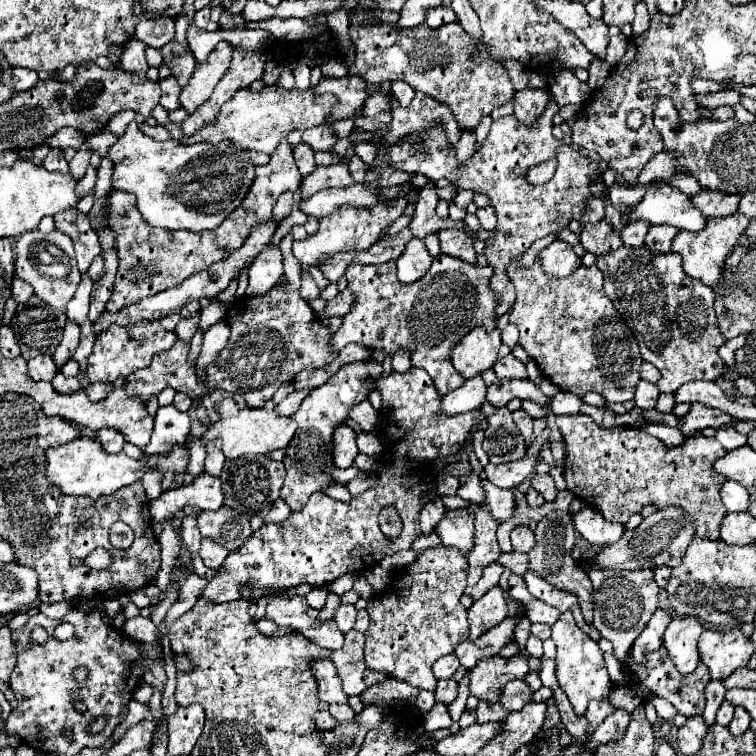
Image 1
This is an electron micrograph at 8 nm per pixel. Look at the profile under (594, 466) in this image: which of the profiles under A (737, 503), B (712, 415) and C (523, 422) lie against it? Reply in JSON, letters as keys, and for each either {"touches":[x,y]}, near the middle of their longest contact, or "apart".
{"A":{"touches":[721,498]},"B":{"touches":[694,431]},"C":"apart"}

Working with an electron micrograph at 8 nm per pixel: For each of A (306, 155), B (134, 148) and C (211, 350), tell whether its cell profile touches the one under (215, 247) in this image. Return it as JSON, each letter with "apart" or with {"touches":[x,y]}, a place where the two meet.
{"A":{"touches":[295,164]},"B":{"touches":[185,229]},"C":"apart"}

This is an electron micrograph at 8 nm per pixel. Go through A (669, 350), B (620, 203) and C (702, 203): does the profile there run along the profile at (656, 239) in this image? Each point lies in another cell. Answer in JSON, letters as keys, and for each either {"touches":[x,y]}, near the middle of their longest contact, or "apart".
{"A":{"touches":[654,251]},"B":"apart","C":"apart"}

